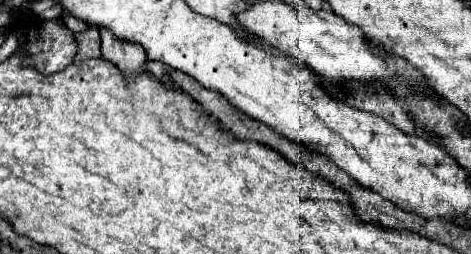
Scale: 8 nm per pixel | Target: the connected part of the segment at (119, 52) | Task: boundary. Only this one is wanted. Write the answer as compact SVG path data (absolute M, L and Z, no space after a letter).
M100 29L100 37L102 37L102 57L106 61L116 63L120 67L120 71L130 75L134 71L146 69L144 67L146 65L146 53L144 53L142 45L118 39L108 29Z

